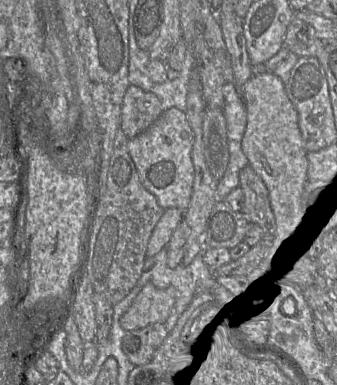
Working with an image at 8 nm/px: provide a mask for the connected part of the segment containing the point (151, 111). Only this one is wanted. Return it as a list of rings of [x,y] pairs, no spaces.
[[[130,84],[123,99],[120,128],[132,139],[147,130],[163,112],[154,93]]]

